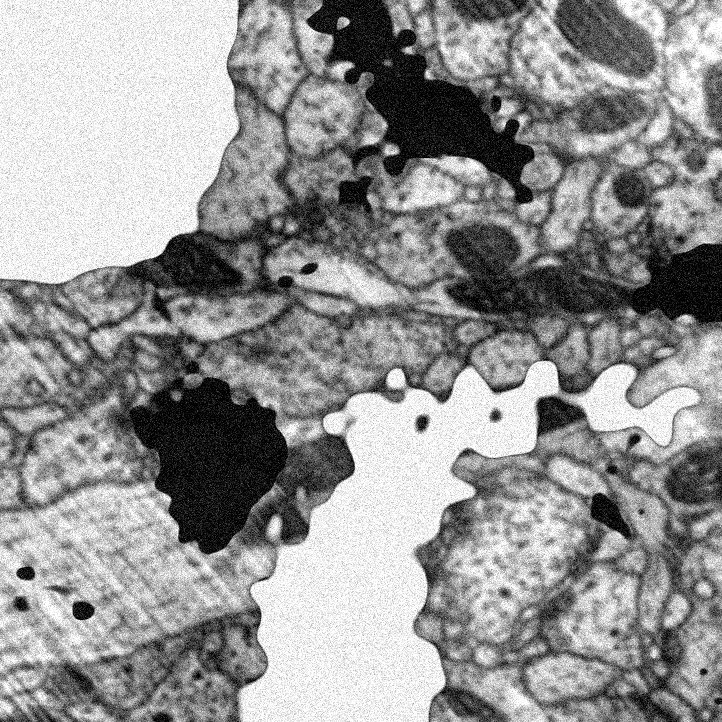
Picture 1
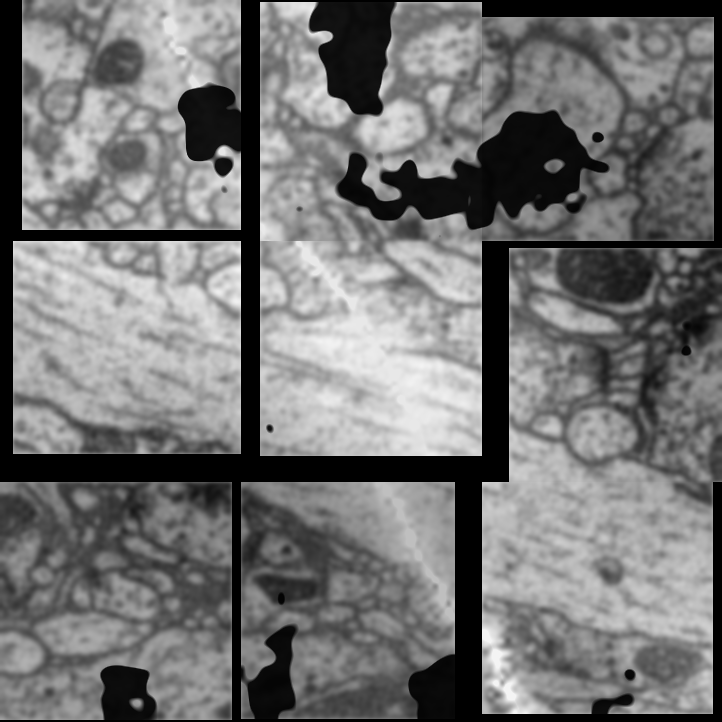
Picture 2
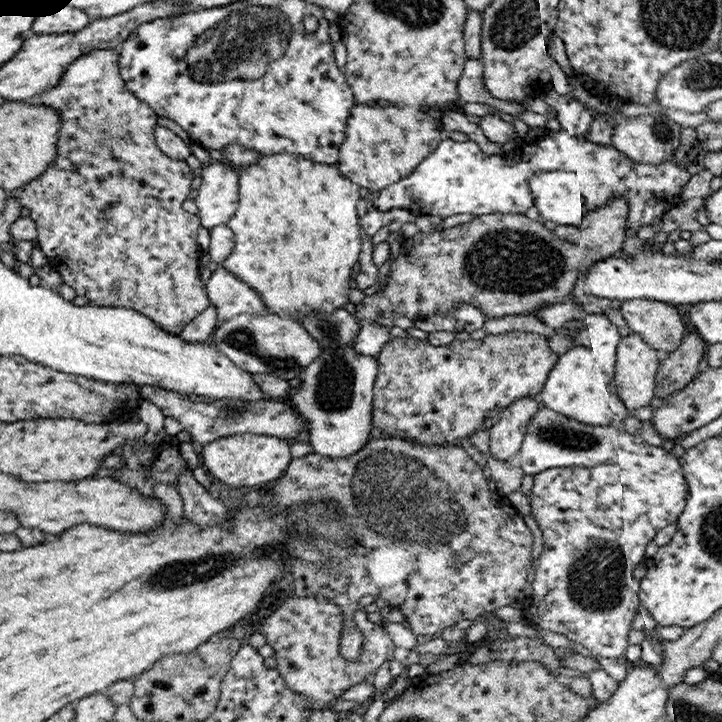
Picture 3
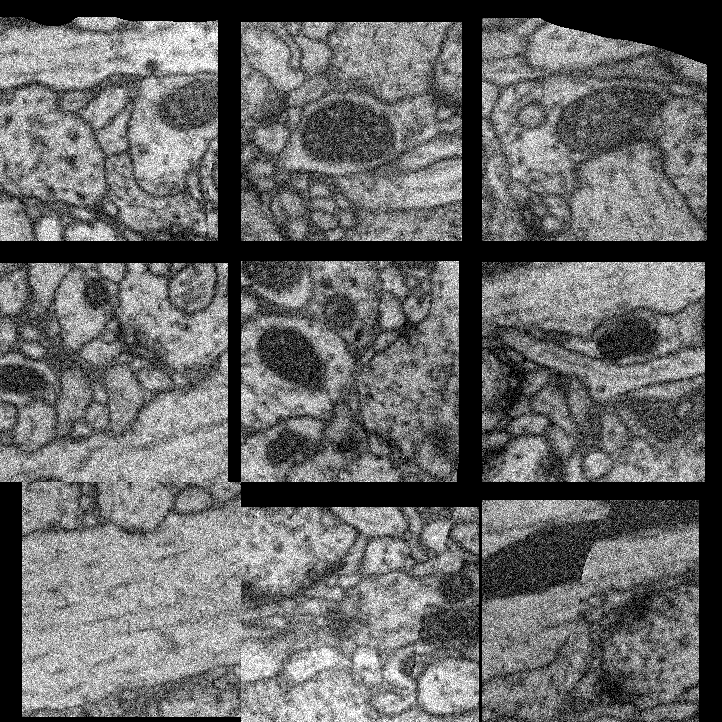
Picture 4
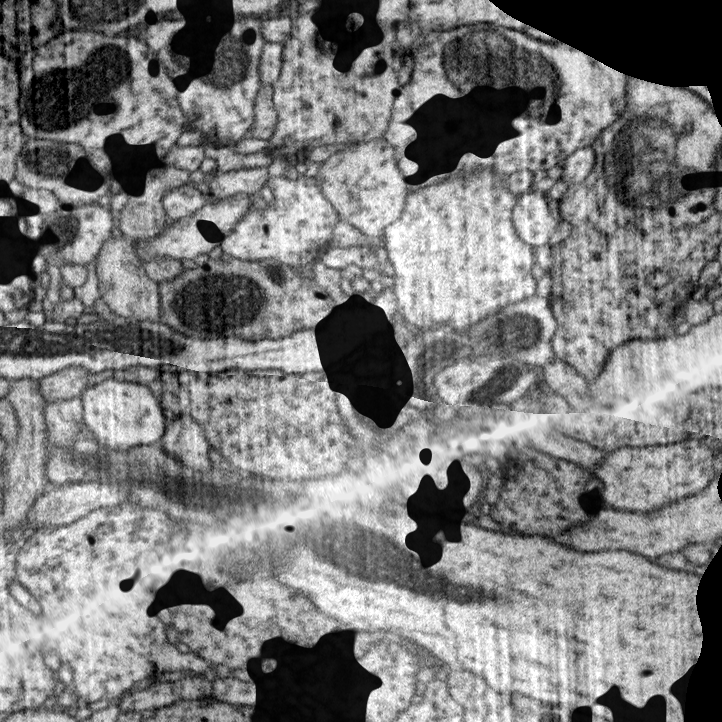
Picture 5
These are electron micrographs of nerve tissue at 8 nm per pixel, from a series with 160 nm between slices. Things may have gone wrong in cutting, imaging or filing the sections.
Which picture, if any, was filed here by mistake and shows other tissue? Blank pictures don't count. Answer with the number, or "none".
none

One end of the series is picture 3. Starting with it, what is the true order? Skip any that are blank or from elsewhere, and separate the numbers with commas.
3, 5, 1, 4, 2

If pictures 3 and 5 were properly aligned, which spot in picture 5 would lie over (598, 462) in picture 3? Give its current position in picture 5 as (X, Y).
(113, 499)

